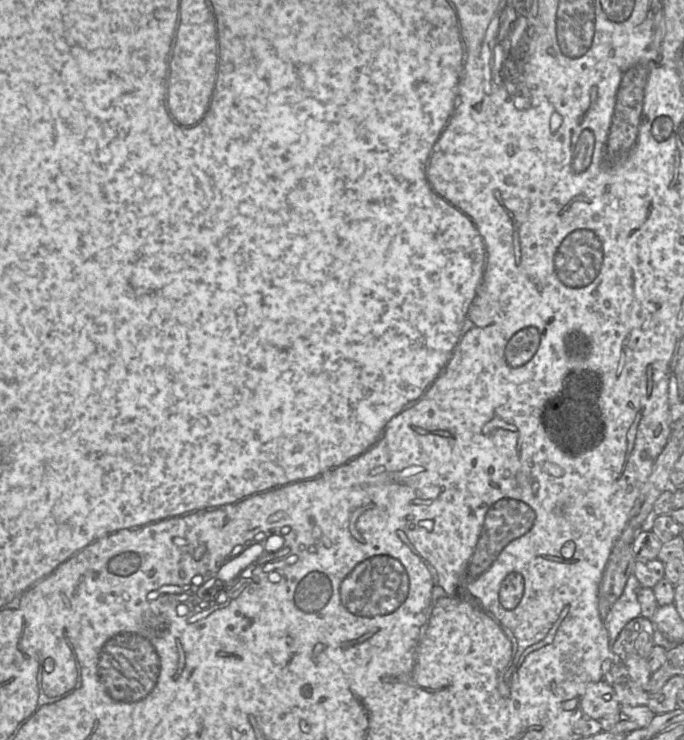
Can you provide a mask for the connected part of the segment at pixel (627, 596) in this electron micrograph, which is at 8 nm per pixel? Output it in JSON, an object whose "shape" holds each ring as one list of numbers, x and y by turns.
{"shape":[[634,574,627,580,621,596,616,599,605,620,605,626,609,632,610,648,616,641,623,627,632,619,641,615,641,606,638,601,639,581]]}

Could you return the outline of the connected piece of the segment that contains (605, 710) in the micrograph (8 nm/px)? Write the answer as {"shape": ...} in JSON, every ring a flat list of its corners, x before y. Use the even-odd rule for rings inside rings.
{"shape":[[604,680,590,683,580,699,579,709,589,718,600,720,605,715,616,713,620,708,620,703,613,688]]}

